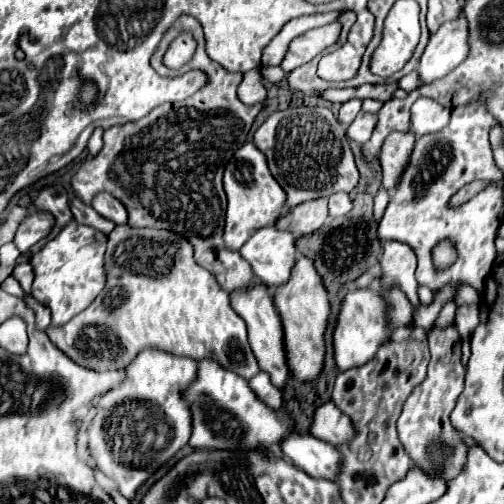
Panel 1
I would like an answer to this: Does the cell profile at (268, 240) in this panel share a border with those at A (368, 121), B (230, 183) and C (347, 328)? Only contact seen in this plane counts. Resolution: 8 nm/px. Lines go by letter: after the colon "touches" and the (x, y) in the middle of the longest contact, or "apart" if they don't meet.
A: apart
B: touches (253, 233)
C: apart

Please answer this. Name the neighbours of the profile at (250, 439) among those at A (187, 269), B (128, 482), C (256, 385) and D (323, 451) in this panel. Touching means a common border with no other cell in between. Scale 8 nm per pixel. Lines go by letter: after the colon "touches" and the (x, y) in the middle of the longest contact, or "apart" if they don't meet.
A: touches (224, 367)
B: touches (188, 404)
C: touches (259, 398)
D: touches (284, 436)

